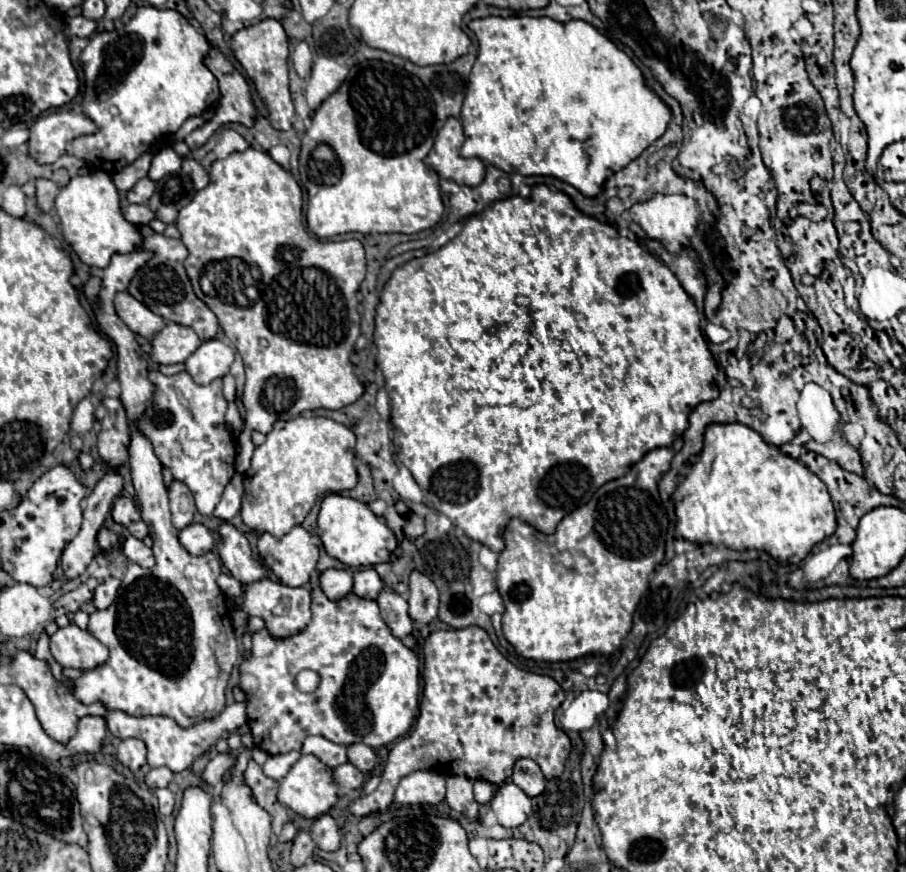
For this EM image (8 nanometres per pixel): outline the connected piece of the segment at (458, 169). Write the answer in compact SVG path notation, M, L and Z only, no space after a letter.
M448 118L448 122L444 124L444 128L438 132L436 140L434 140L434 150L430 150L426 164L432 166L440 178L448 178L454 180L456 184L464 184L464 186L478 186L484 180L486 174L486 166L480 158L462 158L460 156L460 146L464 144L464 130L462 130L462 122L458 118Z

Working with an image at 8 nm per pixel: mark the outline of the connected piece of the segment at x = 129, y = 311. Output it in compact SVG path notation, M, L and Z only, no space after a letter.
M128 292L116 294L114 308L116 308L116 314L126 322L126 326L132 332L144 336L150 342L152 342L152 334L156 334L156 330L162 330L166 326L164 318L160 318L154 312L150 312L144 304L140 304Z

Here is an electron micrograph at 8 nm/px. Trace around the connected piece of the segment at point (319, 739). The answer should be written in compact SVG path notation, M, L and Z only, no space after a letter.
M308 736L302 744L302 754L314 754L320 762L324 762L330 768L336 768L348 760L346 746L334 744L326 740L324 736Z

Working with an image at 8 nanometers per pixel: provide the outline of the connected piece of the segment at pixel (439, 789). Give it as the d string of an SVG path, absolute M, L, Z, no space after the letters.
M416 770L400 780L394 800L398 804L440 804L444 800L444 776L434 770Z

